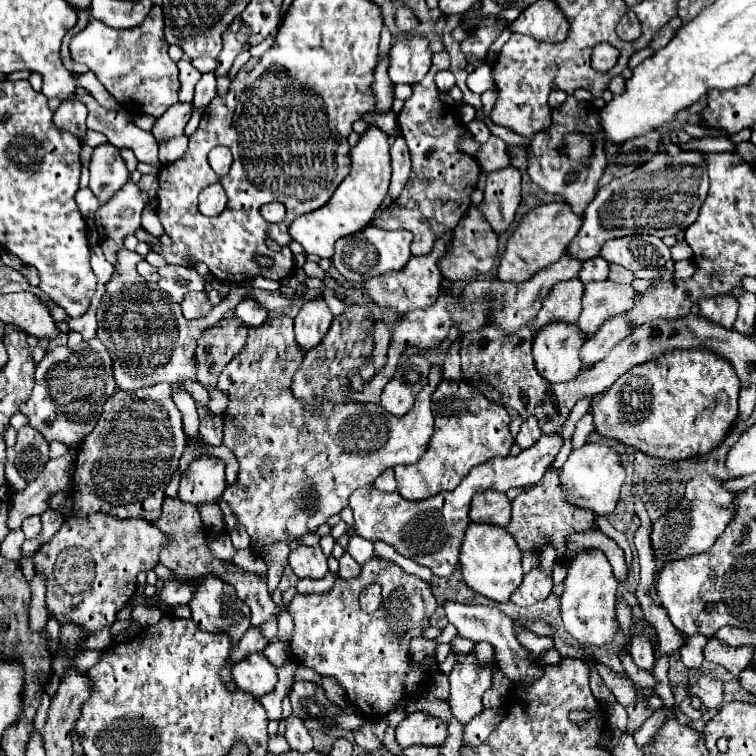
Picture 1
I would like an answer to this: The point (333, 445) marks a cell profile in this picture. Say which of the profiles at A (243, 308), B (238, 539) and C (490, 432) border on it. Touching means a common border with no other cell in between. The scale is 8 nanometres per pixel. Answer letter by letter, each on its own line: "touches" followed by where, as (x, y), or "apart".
A: touches (259, 324)
B: touches (245, 531)
C: touches (432, 433)

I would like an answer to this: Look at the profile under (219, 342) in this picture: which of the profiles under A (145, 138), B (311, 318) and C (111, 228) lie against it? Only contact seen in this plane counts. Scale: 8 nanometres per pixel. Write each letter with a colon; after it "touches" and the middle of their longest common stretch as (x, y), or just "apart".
A: apart
B: apart
C: apart

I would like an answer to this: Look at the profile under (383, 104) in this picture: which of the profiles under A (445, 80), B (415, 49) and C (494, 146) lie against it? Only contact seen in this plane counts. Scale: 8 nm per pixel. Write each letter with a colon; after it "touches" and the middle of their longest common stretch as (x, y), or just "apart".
A: apart
B: touches (387, 70)
C: apart

